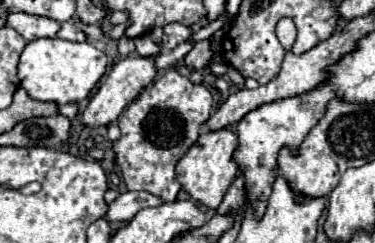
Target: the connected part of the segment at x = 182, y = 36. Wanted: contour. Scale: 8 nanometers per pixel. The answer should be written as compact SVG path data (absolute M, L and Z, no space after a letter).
M172 22L172 24L166 24L164 26L164 36L162 36L162 46L166 50L172 50L174 46L186 42L190 38L190 28L184 26L184 24L178 24L178 22Z

